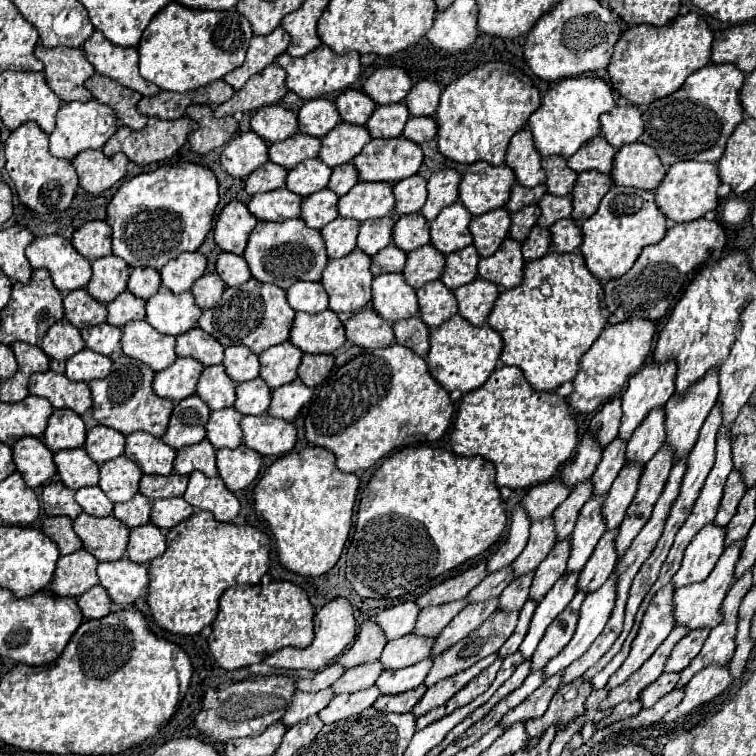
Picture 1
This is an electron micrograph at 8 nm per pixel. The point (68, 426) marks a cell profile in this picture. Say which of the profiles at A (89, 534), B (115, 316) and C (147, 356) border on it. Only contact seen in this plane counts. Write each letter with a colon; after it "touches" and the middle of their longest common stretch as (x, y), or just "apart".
A: apart
B: apart
C: apart

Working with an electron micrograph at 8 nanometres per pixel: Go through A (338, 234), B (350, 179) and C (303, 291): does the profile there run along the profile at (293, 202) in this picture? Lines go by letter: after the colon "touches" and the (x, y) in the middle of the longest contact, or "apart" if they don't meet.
A: apart
B: apart
C: apart

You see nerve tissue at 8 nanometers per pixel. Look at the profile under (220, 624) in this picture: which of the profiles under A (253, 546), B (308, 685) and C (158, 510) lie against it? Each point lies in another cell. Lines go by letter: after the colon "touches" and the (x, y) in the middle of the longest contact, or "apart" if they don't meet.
A: touches (223, 593)
B: apart
C: apart

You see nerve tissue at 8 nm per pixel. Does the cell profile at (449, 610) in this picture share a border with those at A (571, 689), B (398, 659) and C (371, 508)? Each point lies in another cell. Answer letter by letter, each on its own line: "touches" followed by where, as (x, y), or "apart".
A: apart
B: touches (423, 637)
C: apart

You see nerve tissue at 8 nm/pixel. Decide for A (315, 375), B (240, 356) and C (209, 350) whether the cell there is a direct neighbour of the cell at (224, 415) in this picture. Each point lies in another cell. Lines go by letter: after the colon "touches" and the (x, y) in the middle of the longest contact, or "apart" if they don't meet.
A: apart
B: apart
C: apart

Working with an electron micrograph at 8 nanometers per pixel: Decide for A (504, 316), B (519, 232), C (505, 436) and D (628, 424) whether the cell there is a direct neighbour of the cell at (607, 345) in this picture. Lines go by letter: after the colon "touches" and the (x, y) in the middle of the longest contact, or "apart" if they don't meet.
A: touches (587, 350)
B: apart
C: touches (569, 406)
D: touches (629, 379)

